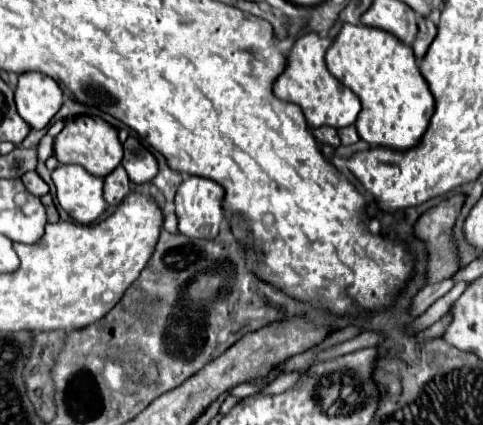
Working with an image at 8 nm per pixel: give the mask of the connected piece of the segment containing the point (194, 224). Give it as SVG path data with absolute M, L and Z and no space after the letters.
M186 176L176 192L178 230L188 238L214 240L224 220L224 188L210 178Z

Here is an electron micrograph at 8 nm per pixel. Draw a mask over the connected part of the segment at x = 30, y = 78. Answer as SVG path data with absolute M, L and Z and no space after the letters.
M24 72L16 84L18 114L36 130L50 124L54 114L62 108L64 94L56 80L40 72Z

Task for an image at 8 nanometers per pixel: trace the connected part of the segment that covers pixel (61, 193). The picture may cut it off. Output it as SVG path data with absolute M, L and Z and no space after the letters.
M58 166L52 172L52 180L56 186L56 198L60 206L80 224L92 224L96 222L108 208L104 200L104 178L96 178L90 172L86 172L80 166Z

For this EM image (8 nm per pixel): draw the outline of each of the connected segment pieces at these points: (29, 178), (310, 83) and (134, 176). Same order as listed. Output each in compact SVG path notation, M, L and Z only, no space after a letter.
M36 170L24 174L24 186L26 186L28 192L32 192L34 196L44 196L44 194L48 194L48 184L38 176Z
M316 32L300 36L286 56L284 72L276 78L276 82L272 86L274 94L280 100L294 102L302 108L310 128L320 128L320 126L344 128L348 124L354 124L356 116L360 112L358 96L350 88L346 88L340 80L336 80L326 68L324 54L330 48L330 44L332 44L332 40L328 36L320 36Z
M134 136L124 142L124 160L122 166L126 168L130 180L134 184L150 182L158 174L158 160L154 154Z

